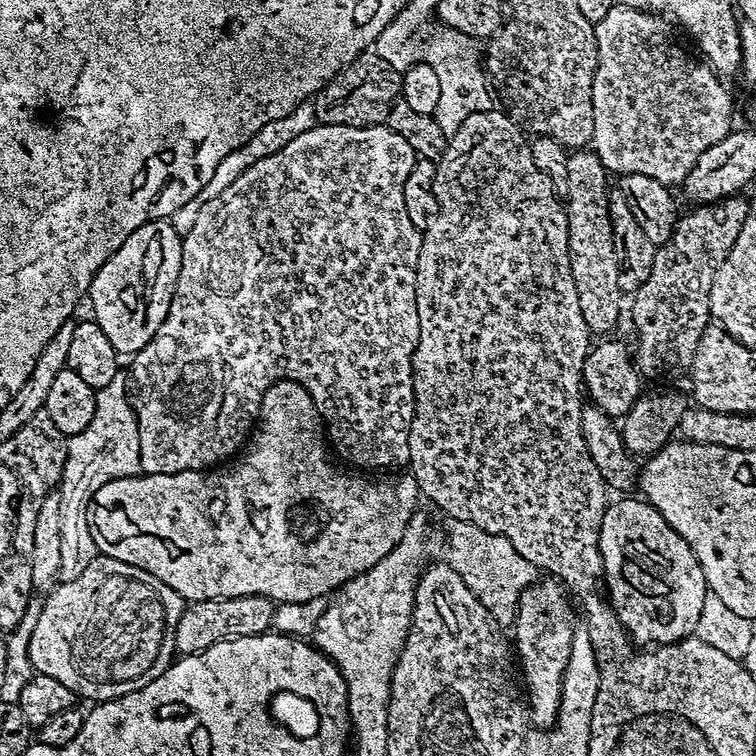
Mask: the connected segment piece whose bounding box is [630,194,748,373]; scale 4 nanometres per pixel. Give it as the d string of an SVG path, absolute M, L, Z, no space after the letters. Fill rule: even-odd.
M737 194L734 196L726 196L722 200L717 200L715 204L701 204L693 207L693 212L688 212L679 217L676 221L676 228L672 231L672 237L668 239L665 244L657 247L654 254L654 267L650 270L650 278L646 278L646 282L642 282L642 286L634 294L633 302L630 304L630 312L632 308L632 324L636 327L636 340L640 345L634 348L634 359L641 369L645 373L648 372L676 372L679 368L684 370L691 369L692 359L694 354L698 350L698 342L702 342L702 334L706 330L706 326L710 322L710 313L712 311L712 287L714 286L714 280L716 278L716 272L722 266L722 262L726 262L726 258L736 247L736 239L738 238L742 226L746 222L748 217L748 201L743 195Z

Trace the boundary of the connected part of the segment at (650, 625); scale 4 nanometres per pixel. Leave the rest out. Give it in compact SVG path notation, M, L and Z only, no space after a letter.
M647 499L620 500L609 503L604 513L602 536L606 543L604 553L604 579L606 599L618 614L633 641L640 646L663 646L689 639L702 618L704 603L710 599L710 589L700 560L690 547L666 522L666 518Z

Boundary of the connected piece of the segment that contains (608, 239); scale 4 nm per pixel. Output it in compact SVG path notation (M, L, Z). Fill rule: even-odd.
M576 150L568 158L568 186L566 189L566 211L568 213L568 245L570 246L570 270L578 286L578 306L582 306L582 318L586 318L589 333L604 338L620 324L620 311L625 311L626 294L618 286L620 259L616 253L616 239L612 233L612 218L608 209L610 173L595 150Z

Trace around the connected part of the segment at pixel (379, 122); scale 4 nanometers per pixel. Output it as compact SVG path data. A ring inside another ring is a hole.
M374 50L362 53L350 66L341 68L333 80L328 81L311 101L315 119L322 124L374 128L388 124L392 107L400 99L401 69L390 66L378 58Z

